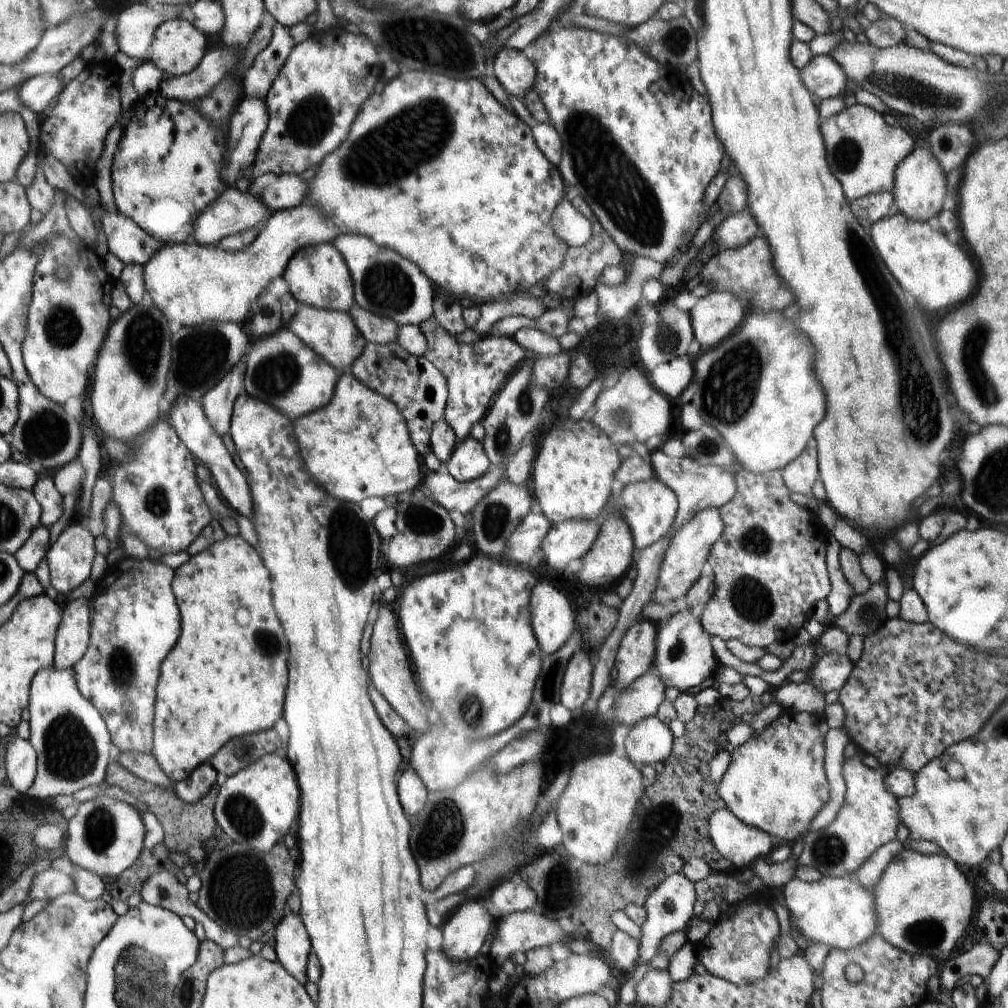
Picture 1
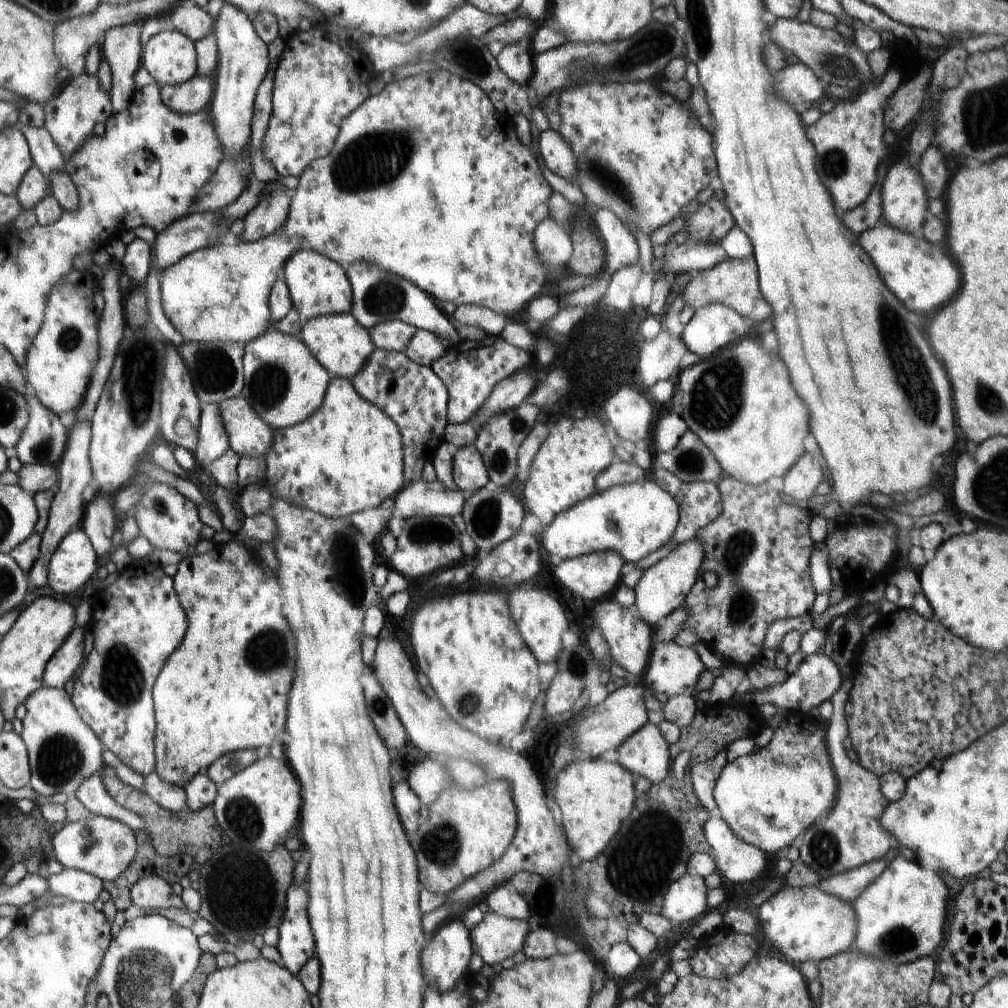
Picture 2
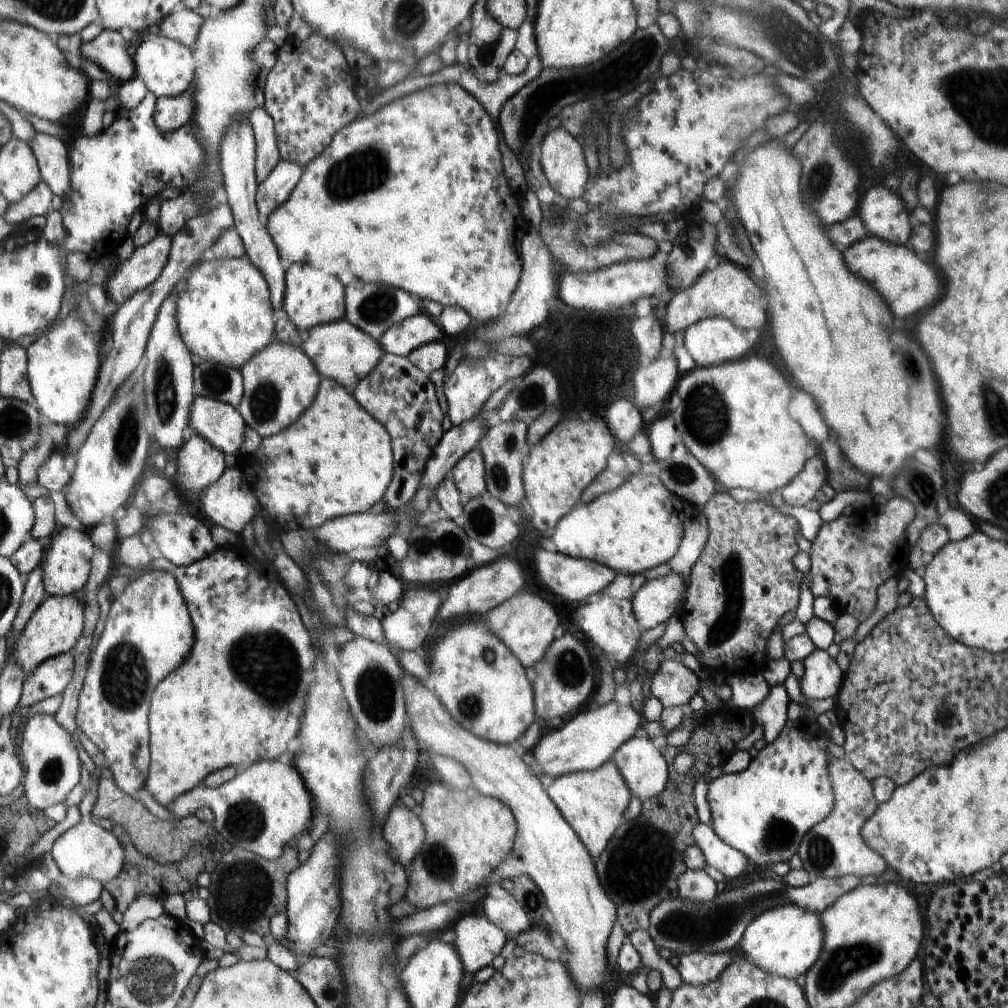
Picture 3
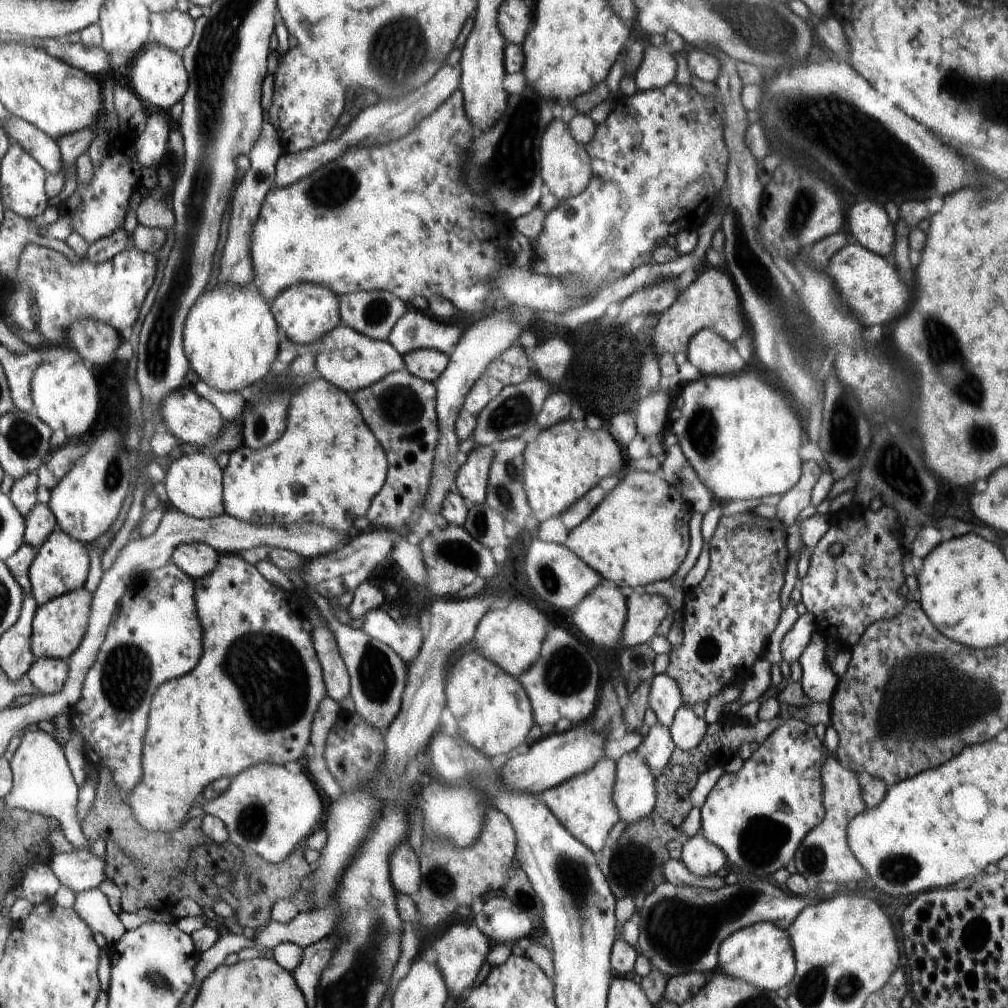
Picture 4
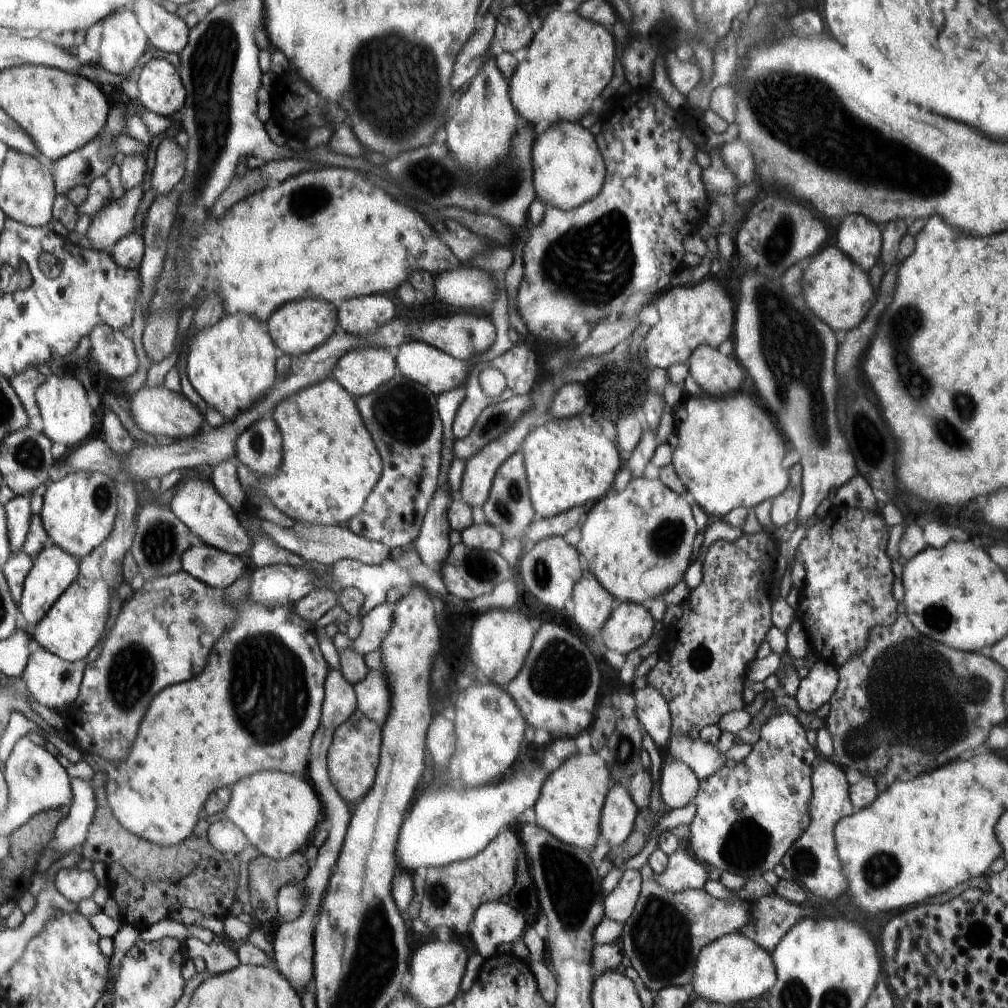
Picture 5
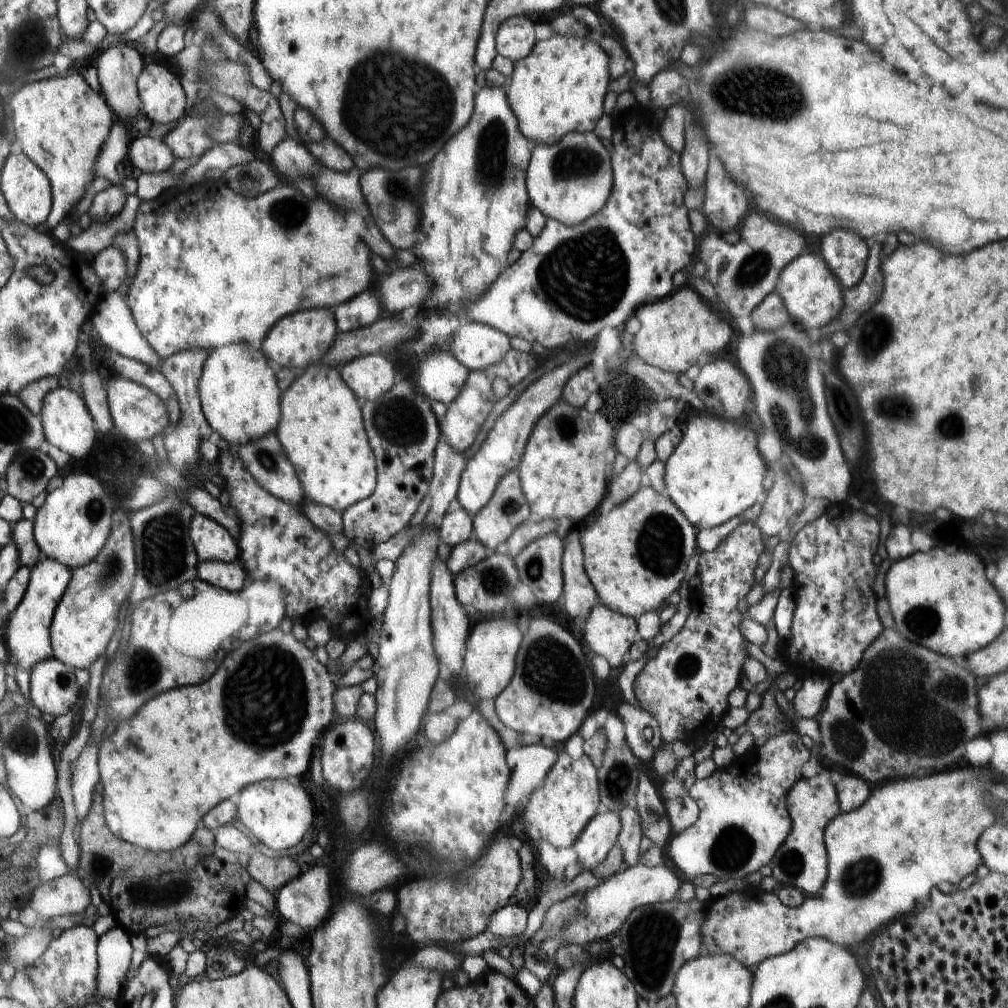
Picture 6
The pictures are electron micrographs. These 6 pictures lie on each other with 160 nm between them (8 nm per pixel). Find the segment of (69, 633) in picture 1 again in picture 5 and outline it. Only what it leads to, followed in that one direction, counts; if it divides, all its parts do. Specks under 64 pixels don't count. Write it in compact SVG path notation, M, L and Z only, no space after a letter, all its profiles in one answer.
M33 638L29 642L29 649L30 654L25 669L20 676L25 682L28 692L34 700L54 711L67 708L79 696L86 660L82 662L65 661L42 648Z

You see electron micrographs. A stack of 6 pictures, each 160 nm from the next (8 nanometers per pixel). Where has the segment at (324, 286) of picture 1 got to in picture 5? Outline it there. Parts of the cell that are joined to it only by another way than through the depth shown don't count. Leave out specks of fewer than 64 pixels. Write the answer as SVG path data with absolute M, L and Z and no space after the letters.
M302 300L302 302L291 302L280 307L280 310L276 310L265 322L265 326L273 342L280 347L282 354L294 358L318 349L319 346L330 340L338 321L333 303L324 302L324 300Z

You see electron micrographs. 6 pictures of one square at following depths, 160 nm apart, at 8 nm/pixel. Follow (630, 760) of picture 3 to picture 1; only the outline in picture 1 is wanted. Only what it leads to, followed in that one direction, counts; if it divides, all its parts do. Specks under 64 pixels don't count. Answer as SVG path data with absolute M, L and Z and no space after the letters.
M656 715L635 724L624 740L626 756L636 768L654 766L669 759L674 738L669 726Z

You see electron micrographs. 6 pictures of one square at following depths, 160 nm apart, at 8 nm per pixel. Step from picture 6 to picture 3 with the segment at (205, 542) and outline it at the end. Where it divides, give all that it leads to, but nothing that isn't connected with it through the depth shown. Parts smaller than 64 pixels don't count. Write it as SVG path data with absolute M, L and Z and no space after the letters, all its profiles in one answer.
M201 435L190 436L191 439L184 441L180 446L178 458L175 462L177 471L175 473L175 482L177 484L176 492L181 495L188 504L199 504L203 493L228 469L224 463L224 453L209 443Z

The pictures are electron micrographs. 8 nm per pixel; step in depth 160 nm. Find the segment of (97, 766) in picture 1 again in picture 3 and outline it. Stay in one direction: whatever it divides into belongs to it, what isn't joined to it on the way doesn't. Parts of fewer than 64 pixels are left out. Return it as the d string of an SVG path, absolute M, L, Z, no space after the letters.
M39 712L28 720L22 732L20 744L23 763L23 796L32 807L46 810L53 804L64 804L66 796L80 780L80 770L83 770L79 750L72 737L56 722L51 715Z

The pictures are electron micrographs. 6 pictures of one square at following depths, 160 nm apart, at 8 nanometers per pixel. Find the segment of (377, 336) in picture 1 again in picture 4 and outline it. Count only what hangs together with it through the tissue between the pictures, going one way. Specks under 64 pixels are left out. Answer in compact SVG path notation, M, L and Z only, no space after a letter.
M409 310L387 338L401 355L416 349L434 349L452 354L467 331L466 323L444 322L429 311Z

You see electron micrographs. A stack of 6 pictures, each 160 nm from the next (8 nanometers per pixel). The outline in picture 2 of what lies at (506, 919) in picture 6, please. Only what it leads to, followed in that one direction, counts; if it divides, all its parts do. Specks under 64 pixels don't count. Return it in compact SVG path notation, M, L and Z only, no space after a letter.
M511 881L494 887L483 899L497 915L521 921L526 921L530 916L528 903L518 894Z

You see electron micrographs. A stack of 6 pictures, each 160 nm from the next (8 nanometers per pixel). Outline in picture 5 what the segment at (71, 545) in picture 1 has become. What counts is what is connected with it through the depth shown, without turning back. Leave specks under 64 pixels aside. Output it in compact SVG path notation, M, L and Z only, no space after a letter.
M54 544L51 547L43 548L33 562L31 572L27 574L23 596L18 603L20 612L30 626L36 626L43 620L44 615L56 600L78 580L80 570L78 560Z

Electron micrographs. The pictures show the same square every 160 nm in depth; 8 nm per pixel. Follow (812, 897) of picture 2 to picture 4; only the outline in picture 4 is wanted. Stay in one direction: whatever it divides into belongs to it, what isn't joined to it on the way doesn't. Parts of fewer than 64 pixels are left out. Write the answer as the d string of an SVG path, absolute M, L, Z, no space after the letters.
M756 923L733 932L718 947L717 971L744 981L760 990L776 991L792 980L795 971L795 958L789 944L786 930L774 924Z

